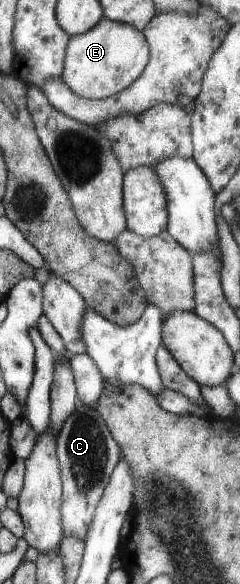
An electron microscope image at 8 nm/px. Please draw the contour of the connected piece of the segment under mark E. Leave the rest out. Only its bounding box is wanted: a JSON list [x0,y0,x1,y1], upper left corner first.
[61,18,149,100]

